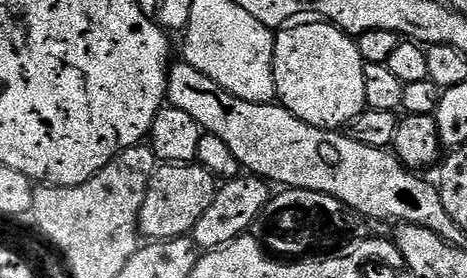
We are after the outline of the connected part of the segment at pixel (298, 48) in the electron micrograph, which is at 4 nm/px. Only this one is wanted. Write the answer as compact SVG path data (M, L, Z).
M305 20L300 24L278 29L273 40L276 101L286 106L296 118L315 128L340 131L348 127L349 123L355 120L355 116L359 116L367 108L363 96L365 64L359 56L356 41L331 22Z

